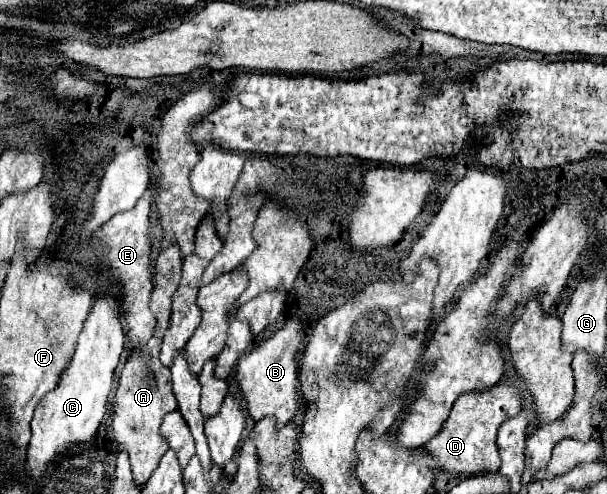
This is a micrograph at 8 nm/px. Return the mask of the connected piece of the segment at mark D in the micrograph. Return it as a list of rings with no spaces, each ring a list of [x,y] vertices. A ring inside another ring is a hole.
[[[495,385],[489,391],[473,391],[473,395],[461,395],[453,405],[447,421],[435,439],[427,441],[423,449],[435,459],[437,469],[449,475],[481,475],[499,471],[497,455],[497,429],[503,421],[511,419],[521,411],[521,395],[515,385]]]

